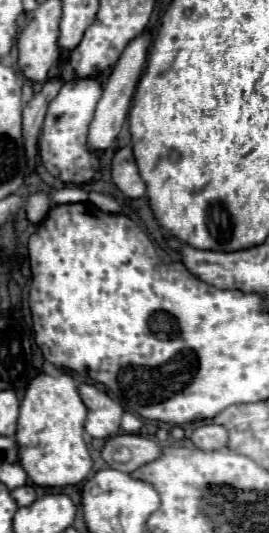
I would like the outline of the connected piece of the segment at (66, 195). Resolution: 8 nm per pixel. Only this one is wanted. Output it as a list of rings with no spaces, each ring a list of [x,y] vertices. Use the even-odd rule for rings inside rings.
[[[61,188],[53,192],[53,206],[67,204],[67,202],[85,202],[87,192],[83,188]]]

